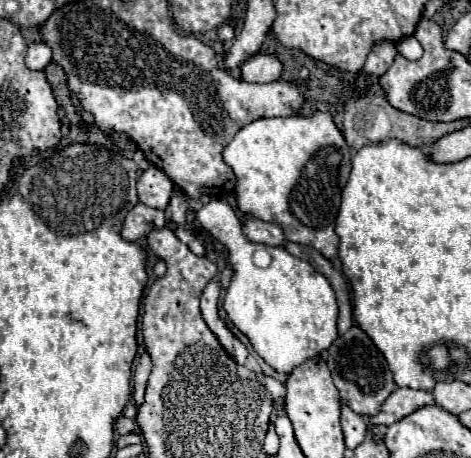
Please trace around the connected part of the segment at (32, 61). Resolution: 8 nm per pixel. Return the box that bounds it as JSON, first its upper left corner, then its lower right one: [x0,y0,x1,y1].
[27,42,53,70]

